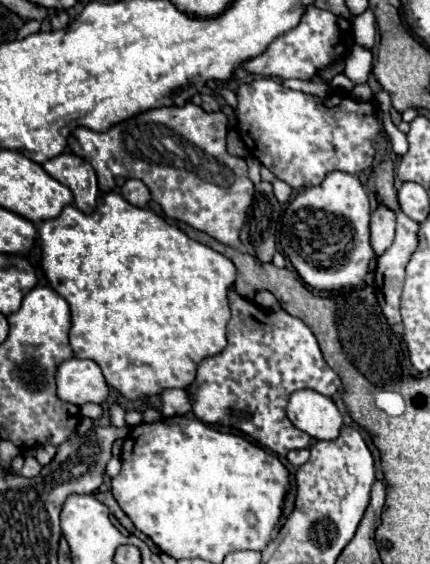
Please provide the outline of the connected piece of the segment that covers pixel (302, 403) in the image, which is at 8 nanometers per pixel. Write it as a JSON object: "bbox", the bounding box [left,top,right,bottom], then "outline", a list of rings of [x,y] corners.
{"bbox":[286,389,342,439],"outline":[[[312,389],[292,393],[286,413],[294,427],[308,433],[312,439],[336,439],[342,427],[342,415],[334,401]]]}

